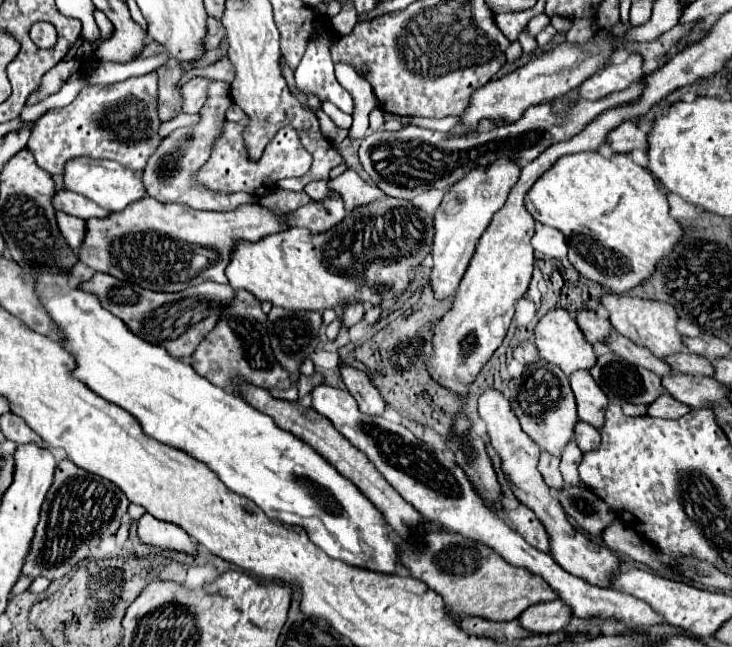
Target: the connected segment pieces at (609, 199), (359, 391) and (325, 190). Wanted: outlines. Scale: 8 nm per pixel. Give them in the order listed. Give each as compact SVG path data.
M578 152L578 154L570 154L570 156L564 156L560 158L544 176L538 178L538 182L530 188L530 192L526 194L526 208L528 212L534 216L534 220L546 224L546 226L552 226L552 228L558 228L566 240L568 240L568 260L574 264L574 268L590 282L602 286L606 292L610 294L626 294L630 292L632 288L640 286L642 282L646 282L656 270L658 270L658 264L668 256L668 252L674 250L674 246L684 238L684 230L682 226L670 216L670 208L668 208L668 200L666 200L666 194L662 190L658 190L658 186L654 186L654 176L650 174L650 170L646 168L640 168L632 156L614 156L614 158L604 158L600 156L598 152Z
M340 364L340 374L342 374L342 380L344 380L348 392L356 398L362 412L368 412L368 414L384 412L386 404L364 370L358 370L348 364Z
M316 180L316 182L310 182L304 190L306 190L306 192L310 194L310 198L314 198L314 200L322 200L322 198L326 198L326 194L334 192L334 190L328 186L328 180Z

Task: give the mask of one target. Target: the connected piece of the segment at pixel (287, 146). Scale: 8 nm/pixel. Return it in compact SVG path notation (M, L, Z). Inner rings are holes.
M224 120L224 128L222 134L218 136L218 140L214 140L212 146L212 154L208 158L208 162L194 174L194 180L198 184L202 184L204 188L212 190L212 192L248 192L256 198L262 198L266 194L270 194L280 180L284 178L294 178L294 176L304 176L310 170L310 154L308 150L300 144L298 134L294 128L286 126L278 132L278 136L272 138L270 142L270 150L264 150L264 154L258 160L250 160L246 144L244 144L244 126L238 122L230 122Z

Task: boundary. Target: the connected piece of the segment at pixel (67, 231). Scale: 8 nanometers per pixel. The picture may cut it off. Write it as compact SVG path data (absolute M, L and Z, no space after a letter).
M56 212L56 222L58 222L58 228L60 228L60 234L64 236L66 244L76 252L80 242L82 242L82 236L84 236L84 220L82 218L76 218L76 216L66 216L66 212Z

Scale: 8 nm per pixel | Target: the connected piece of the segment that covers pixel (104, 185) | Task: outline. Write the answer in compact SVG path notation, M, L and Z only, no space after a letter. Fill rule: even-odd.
M88 156L72 158L64 164L64 186L72 192L78 192L78 194L94 200L98 206L112 210L112 212L118 212L118 210L126 208L128 204L146 196L146 188L142 184L142 180L136 178L132 170L126 170L120 164L114 164L112 160L94 160Z

